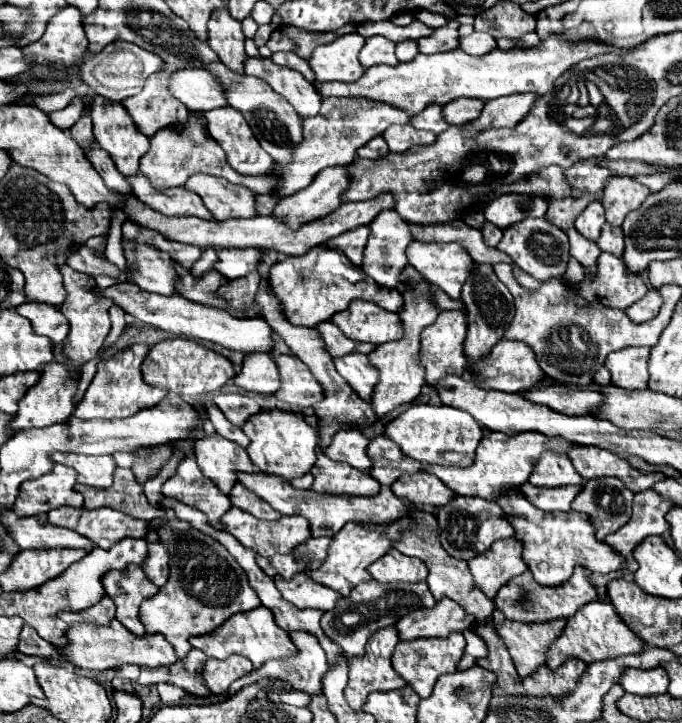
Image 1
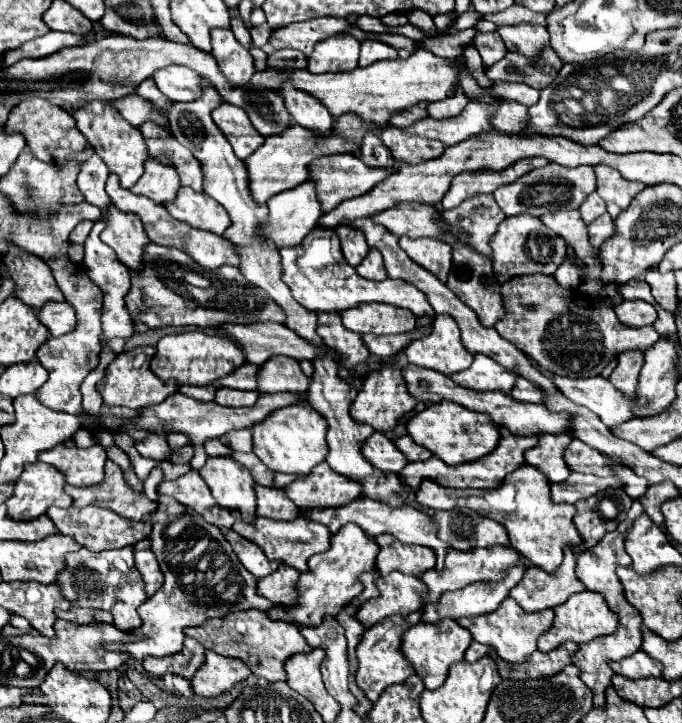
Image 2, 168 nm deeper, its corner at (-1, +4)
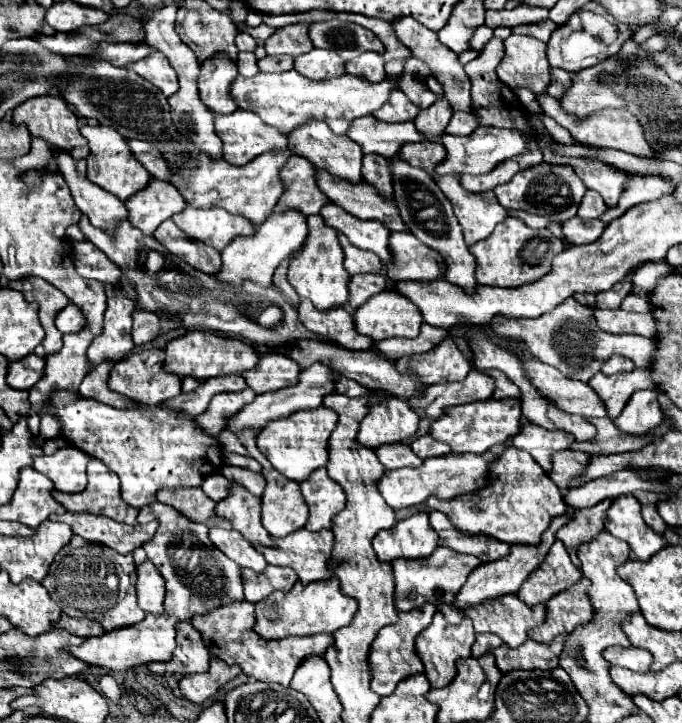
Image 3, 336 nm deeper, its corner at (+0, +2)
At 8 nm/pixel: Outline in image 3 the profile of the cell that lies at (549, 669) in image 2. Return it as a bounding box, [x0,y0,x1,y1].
[491,635,565,673]

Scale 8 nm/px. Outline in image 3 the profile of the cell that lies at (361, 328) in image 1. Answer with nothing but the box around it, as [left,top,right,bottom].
[353,291,423,341]

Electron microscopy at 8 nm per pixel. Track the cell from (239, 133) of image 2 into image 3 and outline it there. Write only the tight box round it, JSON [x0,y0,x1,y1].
[215,109,287,165]

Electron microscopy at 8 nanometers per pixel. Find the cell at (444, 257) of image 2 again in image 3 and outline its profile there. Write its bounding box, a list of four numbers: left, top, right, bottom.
[387,231,443,281]

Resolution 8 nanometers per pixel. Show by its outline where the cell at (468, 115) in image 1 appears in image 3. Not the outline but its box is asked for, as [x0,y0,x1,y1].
[415,97,453,139]

